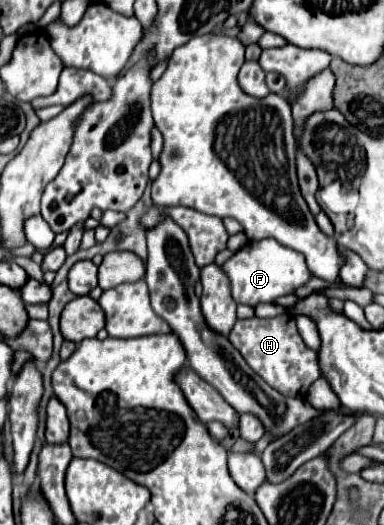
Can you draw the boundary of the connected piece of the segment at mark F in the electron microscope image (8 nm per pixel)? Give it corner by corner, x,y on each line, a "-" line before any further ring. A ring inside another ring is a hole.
265,238
259,242
247,242
239,252
235,252
221,266
221,270
229,278
233,300
237,304
249,304
249,306
257,306
261,302
273,302
279,296
291,294
299,286
307,284
311,278
305,258
299,252
281,246
273,238

